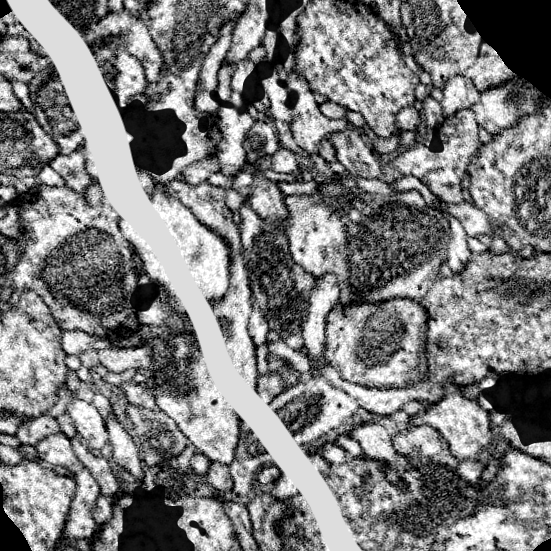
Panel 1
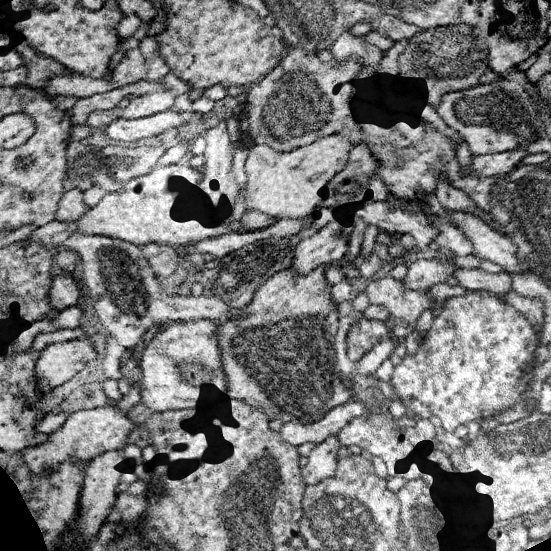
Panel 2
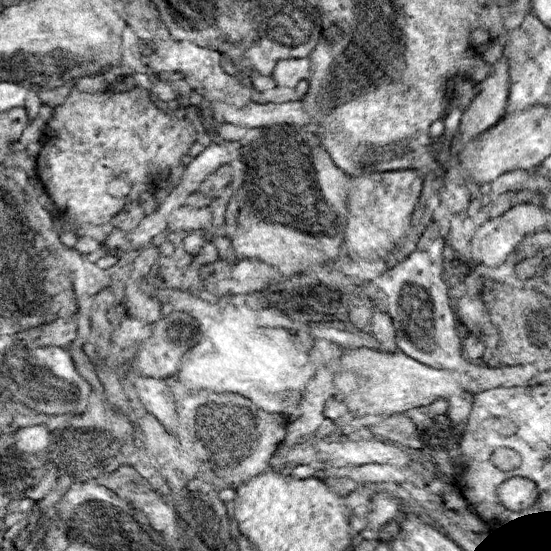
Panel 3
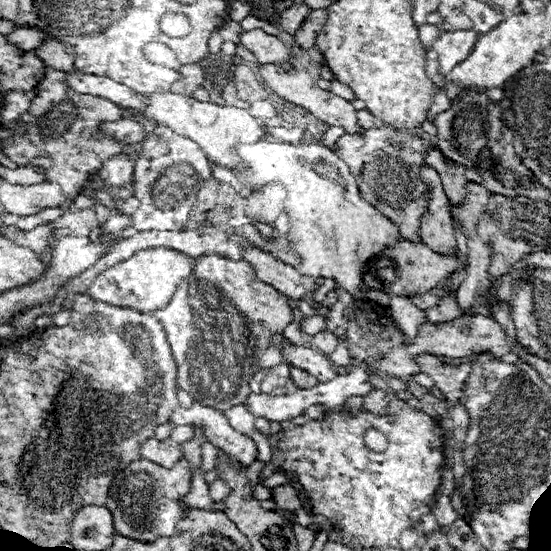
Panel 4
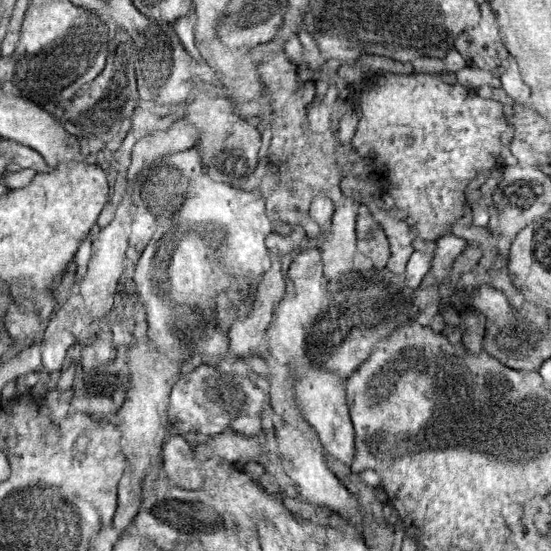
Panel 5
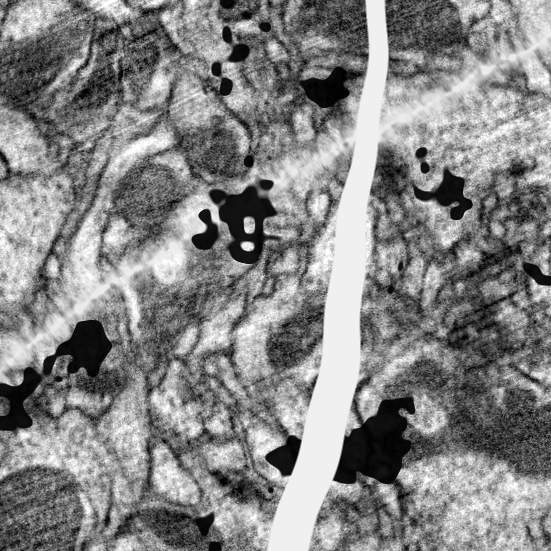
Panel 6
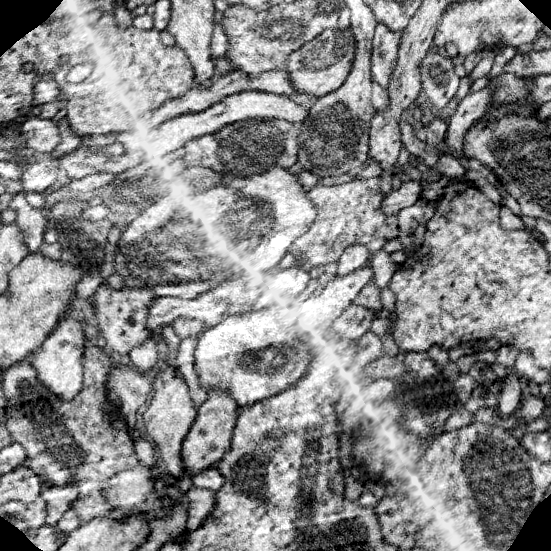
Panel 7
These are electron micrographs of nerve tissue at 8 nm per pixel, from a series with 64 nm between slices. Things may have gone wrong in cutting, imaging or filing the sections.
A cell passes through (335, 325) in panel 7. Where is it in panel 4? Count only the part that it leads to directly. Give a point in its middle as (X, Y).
(276, 380)

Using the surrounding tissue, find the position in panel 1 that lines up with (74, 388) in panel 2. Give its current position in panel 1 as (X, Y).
(420, 454)

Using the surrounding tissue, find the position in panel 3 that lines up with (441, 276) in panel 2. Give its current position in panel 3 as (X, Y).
(119, 234)

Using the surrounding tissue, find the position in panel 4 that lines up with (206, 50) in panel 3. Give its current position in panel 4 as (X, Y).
(226, 514)

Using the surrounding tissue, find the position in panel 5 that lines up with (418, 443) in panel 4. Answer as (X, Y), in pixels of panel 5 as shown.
(397, 98)

